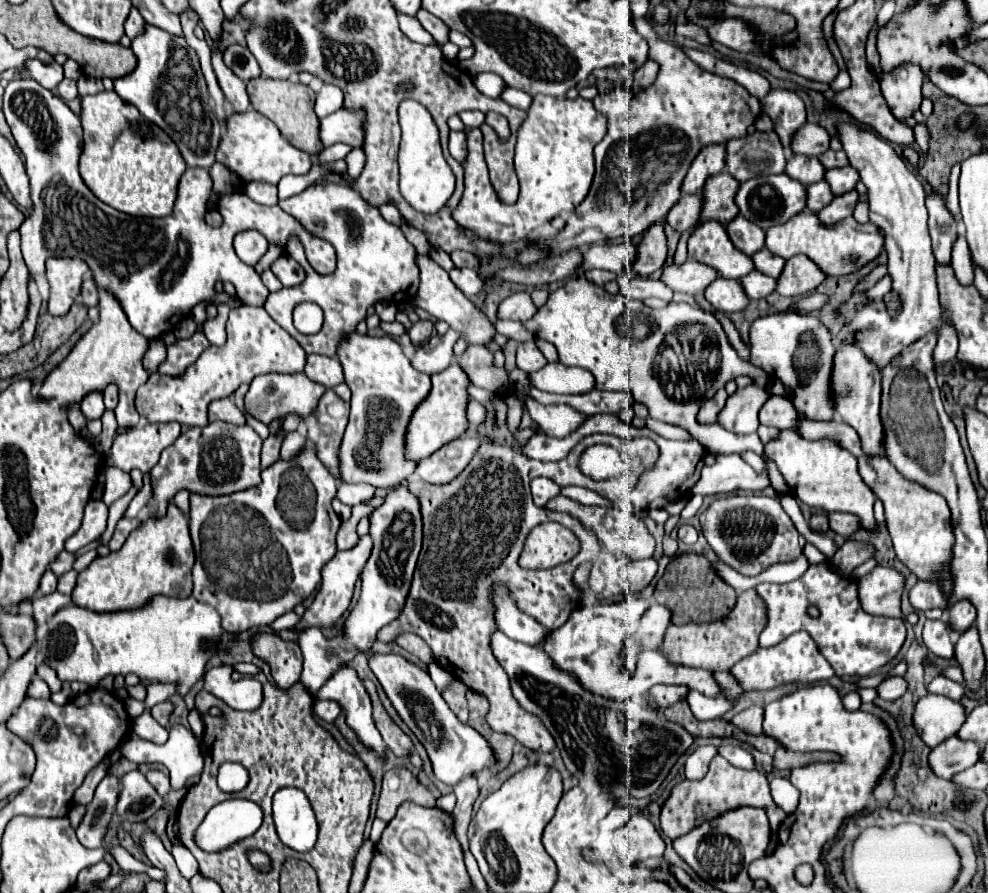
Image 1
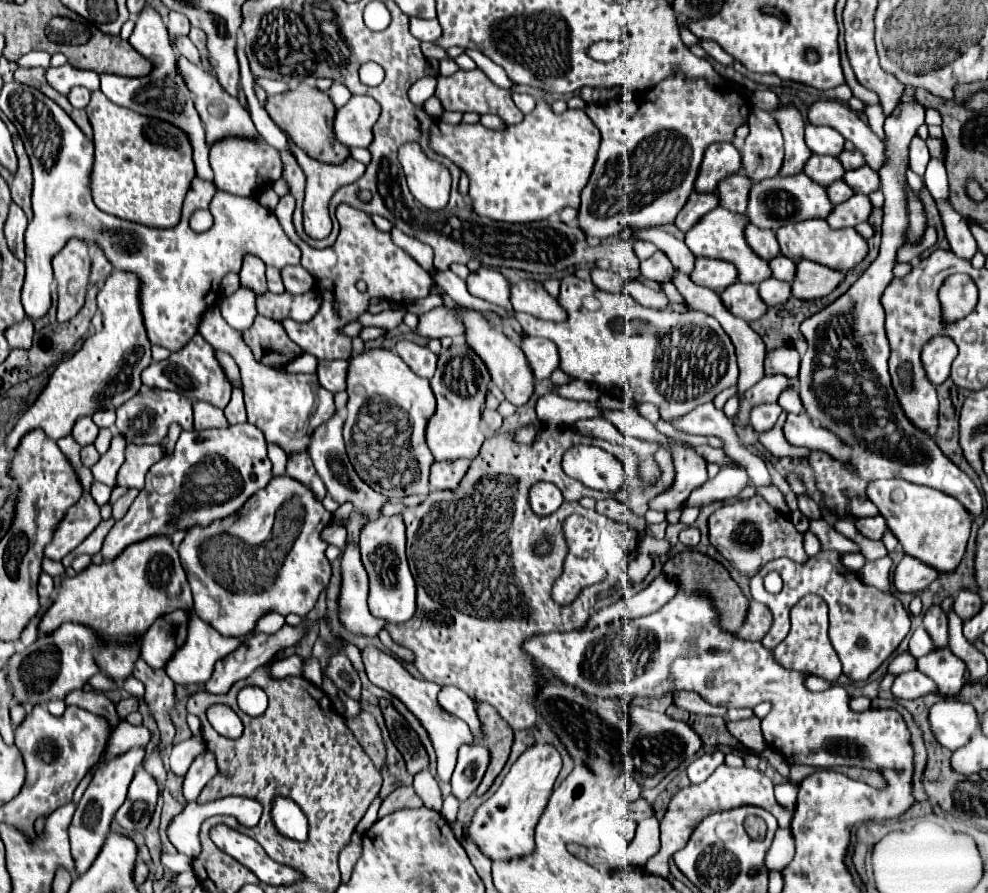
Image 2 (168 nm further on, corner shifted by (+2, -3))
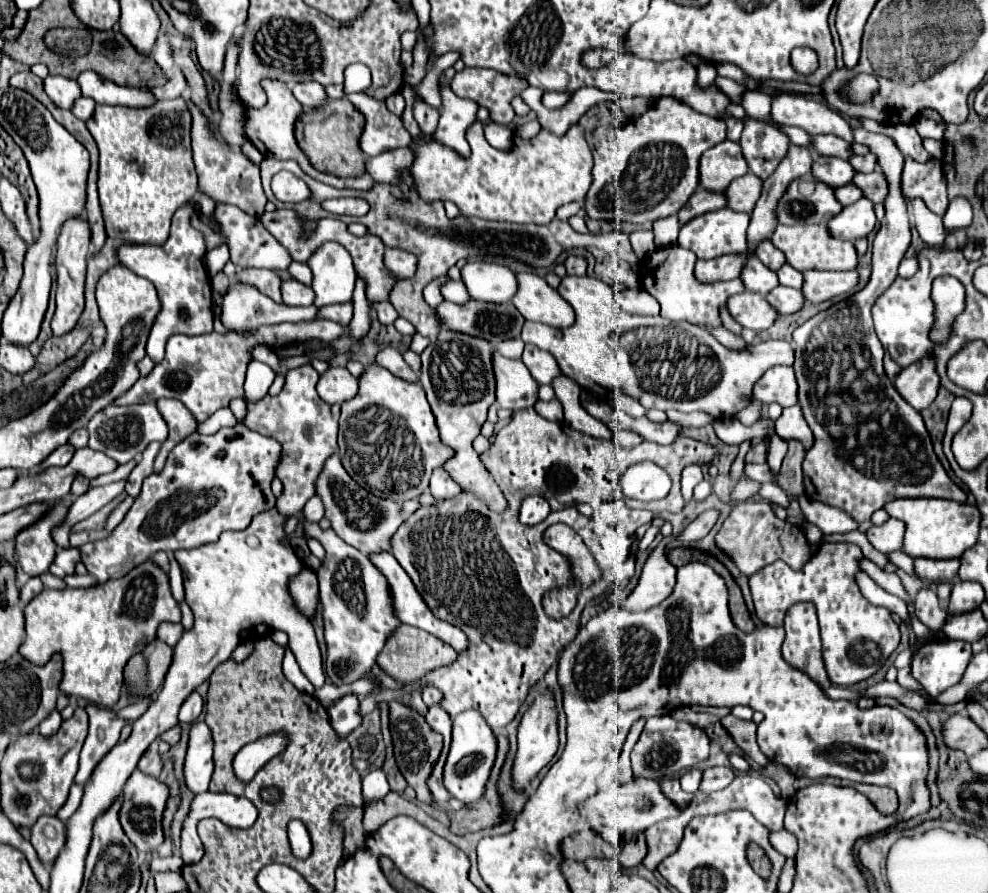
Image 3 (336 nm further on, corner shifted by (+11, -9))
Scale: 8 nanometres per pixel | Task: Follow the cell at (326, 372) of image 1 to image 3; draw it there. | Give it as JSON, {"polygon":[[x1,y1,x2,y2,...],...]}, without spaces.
{"polygon":[[329,367,319,377,317,393,329,405,343,403,357,393,357,379,345,367]]}

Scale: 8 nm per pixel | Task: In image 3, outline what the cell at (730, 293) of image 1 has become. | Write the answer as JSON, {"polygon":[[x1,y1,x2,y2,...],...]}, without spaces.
{"polygon":[[743,291,729,297,727,309,741,327,747,327,753,331,769,329,777,317,777,311,765,301,765,297,753,291]]}

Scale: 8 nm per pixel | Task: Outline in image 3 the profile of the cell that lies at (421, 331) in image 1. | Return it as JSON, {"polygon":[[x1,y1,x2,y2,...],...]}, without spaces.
{"polygon":[[473,299,465,305,455,305,455,303,443,301,439,307,435,307,435,315,437,315,437,321,439,321,441,329,465,333,465,335,471,335,471,337,479,337,479,339,489,341,491,345,497,345,499,341,505,341,505,339,519,337,521,325,525,323,521,313,517,313,517,309,511,303,489,305,489,303,481,303,481,301,473,301]]}

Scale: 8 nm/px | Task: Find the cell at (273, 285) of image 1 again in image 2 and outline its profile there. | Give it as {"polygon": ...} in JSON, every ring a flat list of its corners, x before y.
{"polygon":[[266,267,266,275,268,275,268,289,270,289,270,293,284,293,284,291,286,291,278,269]]}

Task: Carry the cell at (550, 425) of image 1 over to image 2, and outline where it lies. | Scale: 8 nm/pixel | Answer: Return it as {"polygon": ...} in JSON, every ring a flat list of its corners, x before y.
{"polygon":[[482,265,480,273,468,275,466,283,468,283,468,291,472,295,506,309,510,314,509,323,519,335,523,335,520,324,514,318,515,311,512,309,512,303,510,303,510,283,498,269]]}

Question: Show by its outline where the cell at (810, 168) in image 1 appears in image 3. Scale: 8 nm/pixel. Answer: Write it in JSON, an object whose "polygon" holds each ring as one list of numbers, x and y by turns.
{"polygon":[[819,157,817,161,813,161,811,173,817,181,821,181,833,189,849,183,855,175,853,167,847,161,841,161,837,157]]}

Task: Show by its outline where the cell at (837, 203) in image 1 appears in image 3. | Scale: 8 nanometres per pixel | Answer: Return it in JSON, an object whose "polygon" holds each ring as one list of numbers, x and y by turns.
{"polygon":[[859,199,857,203,843,207,843,211,829,221,829,233,837,239,853,241,857,237,867,237,875,227,873,203,869,199]]}

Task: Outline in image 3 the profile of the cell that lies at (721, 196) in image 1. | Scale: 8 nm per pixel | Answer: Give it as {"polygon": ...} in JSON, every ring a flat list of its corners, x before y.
{"polygon":[[753,173,733,179,731,185,725,189,727,207,733,211,743,211,743,213,753,211,753,205,757,203,759,195,761,195,761,179,753,177]]}

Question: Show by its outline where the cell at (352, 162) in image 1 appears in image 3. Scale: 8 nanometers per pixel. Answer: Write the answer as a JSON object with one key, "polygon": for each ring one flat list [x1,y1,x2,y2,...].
{"polygon":[[263,81,265,85,265,91,267,91,267,105,263,109,245,109,245,133,247,137,255,143,255,147,265,155,265,157,271,157,271,159,293,159,299,163,299,167,313,179,321,181,321,183,327,183,331,187,347,187,347,189,367,189,367,185,373,185,373,179,371,175,359,175,359,177,335,177,335,175,329,175,329,173,321,173,317,169,313,169,307,161,307,157,301,153,301,149,297,147,295,139,293,139,293,123,295,119,301,115,303,111,303,105,291,95,289,87,285,83,279,83,279,81]]}

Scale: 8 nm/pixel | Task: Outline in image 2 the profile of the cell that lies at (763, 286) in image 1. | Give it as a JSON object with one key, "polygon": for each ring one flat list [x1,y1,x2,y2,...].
{"polygon":[[766,279,760,283,760,297,768,303,768,305,780,305,780,303,786,303,792,293,790,293,790,283,786,281,780,281,780,279]]}

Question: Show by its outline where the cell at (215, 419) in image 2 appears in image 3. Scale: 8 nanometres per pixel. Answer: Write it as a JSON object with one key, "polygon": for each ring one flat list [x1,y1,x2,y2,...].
{"polygon":[[161,399,161,401,157,401,157,407,161,409,161,415,165,417,165,421,169,425,169,435,162,443,155,458,155,473,162,471,171,449,181,443,185,437,195,433,199,427,193,413,189,413,189,409,185,409,185,405,181,405,181,401,177,401,177,399]]}

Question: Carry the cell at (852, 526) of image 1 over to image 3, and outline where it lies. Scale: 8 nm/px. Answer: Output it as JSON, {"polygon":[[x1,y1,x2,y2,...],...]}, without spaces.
{"polygon":[[889,519,885,521,883,525,877,525,877,527,871,527,867,531,867,539,869,543,883,551,883,553,889,553,889,551,895,551,895,549,901,549,901,537,903,537,903,527,901,521,897,519]]}

